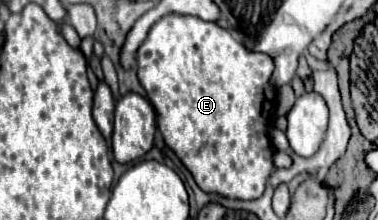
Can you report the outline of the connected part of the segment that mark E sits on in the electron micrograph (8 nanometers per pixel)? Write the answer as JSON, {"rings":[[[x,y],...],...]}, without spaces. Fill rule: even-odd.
{"rings":[[[163,16],[151,26],[137,50],[137,76],[157,110],[157,130],[203,192],[217,192],[235,200],[259,198],[275,168],[275,148],[269,136],[275,116],[275,88],[271,86],[275,64],[271,56],[247,50],[227,30],[217,26],[217,22],[197,20],[197,26],[193,26],[187,18],[191,16]]]}

